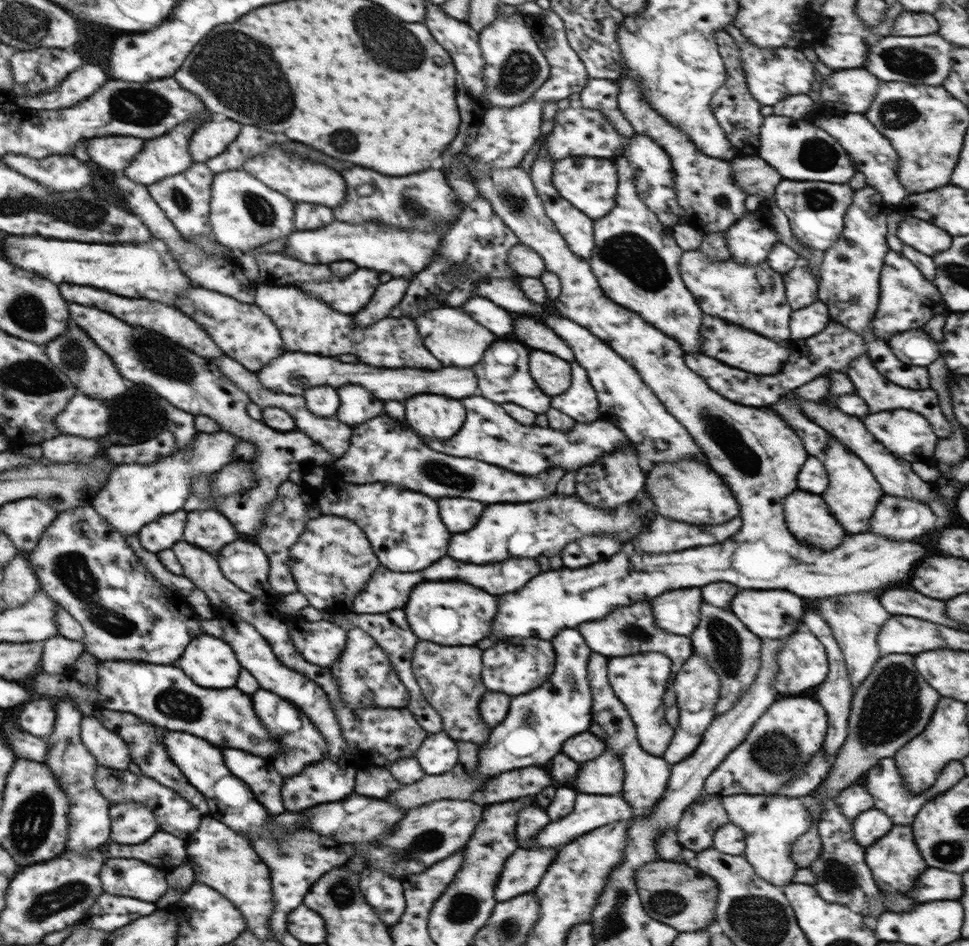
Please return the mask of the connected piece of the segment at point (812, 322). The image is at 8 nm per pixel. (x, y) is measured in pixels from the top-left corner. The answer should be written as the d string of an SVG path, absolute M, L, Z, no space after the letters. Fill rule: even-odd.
M816 300L800 310L794 310L789 320L789 329L794 338L792 342L794 343L800 338L810 338L810 336L822 332L830 321L828 306L820 300Z

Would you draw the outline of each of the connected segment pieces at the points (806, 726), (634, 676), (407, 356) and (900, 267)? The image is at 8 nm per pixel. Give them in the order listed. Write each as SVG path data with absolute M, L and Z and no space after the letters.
M784 698L768 707L746 740L739 744L712 771L704 782L704 793L708 795L774 795L788 780L800 776L806 764L816 752L823 748L828 724L824 707L812 698Z
M644 652L608 659L608 680L633 720L640 746L652 756L661 757L673 737L673 728L665 718L663 698L671 678L672 660L658 652Z
M257 285L255 304L268 314L279 330L286 351L306 352L320 356L338 357L343 354L358 356L358 362L381 368L428 368L436 371L442 364L422 343L416 323L410 317L382 317L368 327L356 325L354 317L328 307L318 297L296 286L278 287Z
M889 250L884 259L884 266L879 280L878 310L872 317L872 332L886 340L888 334L898 334L906 330L920 328L934 314L949 314L942 294L932 282L928 282L920 269L908 260L900 251Z

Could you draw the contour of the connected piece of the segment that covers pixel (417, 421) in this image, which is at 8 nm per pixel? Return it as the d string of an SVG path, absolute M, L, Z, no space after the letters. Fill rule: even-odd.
M418 394L406 402L406 420L414 430L418 430L418 434L450 438L462 428L466 408L460 404L460 400L442 395Z

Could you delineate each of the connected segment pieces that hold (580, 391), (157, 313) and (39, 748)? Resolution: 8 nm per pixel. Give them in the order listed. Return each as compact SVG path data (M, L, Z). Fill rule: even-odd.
M578 362L571 364L571 386L564 393L551 397L551 407L564 412L576 423L592 423L599 419L597 394L587 372Z
M64 284L59 285L62 288L63 296L68 300L68 303L81 304L82 306L98 306L100 310L114 315L116 318L122 318L130 325L138 325L138 327L146 327L150 331L156 331L168 339L182 345L182 347L194 352L197 356L214 359L224 355L223 349L212 340L208 335L207 329L199 322L182 312L179 308L173 305L162 304L154 300L146 300L146 298L128 298L118 296L116 293L102 292L98 288L90 288L79 284Z
M10 720L4 722L2 730L4 730L4 736L8 736L8 740L12 740L12 748L18 758L41 762L46 760L48 755L46 738L36 738L32 734L26 734L26 732L18 730L18 726Z

